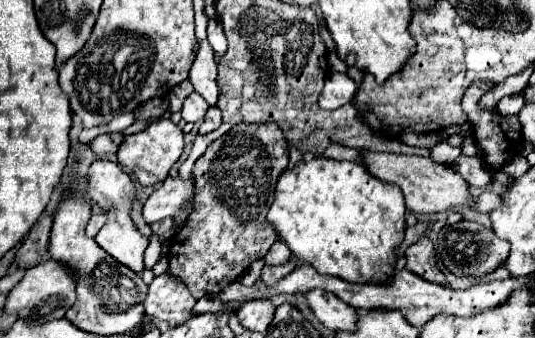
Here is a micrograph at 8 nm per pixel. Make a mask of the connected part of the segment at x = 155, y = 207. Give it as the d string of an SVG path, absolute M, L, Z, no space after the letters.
M167 177L163 187L149 195L149 199L143 205L143 219L147 225L157 223L165 217L173 217L175 227L181 227L187 215L181 215L181 205L191 199L193 195L193 183L183 179Z

